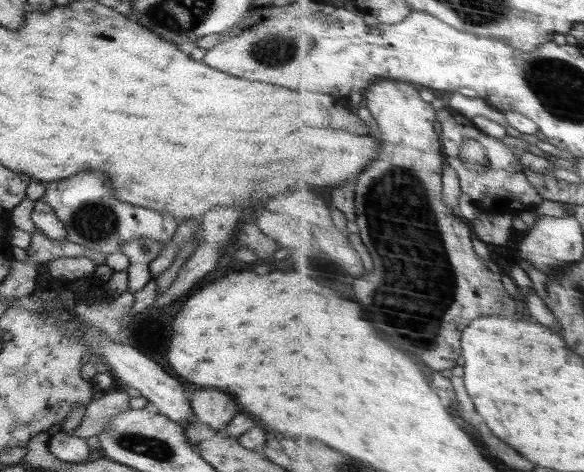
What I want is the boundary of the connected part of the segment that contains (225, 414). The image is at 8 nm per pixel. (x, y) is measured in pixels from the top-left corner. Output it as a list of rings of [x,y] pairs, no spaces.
[[[197,390],[189,401],[194,420],[222,431],[237,414],[237,404],[231,396],[217,390]]]

